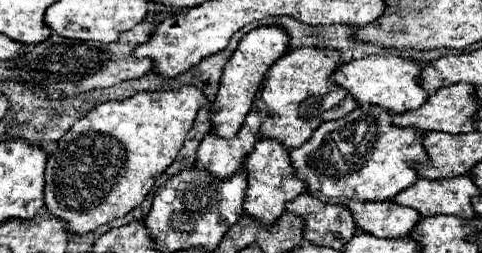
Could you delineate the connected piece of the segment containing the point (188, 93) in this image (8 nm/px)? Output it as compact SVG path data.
M185 85L173 91L139 93L127 101L107 101L93 107L85 117L81 117L59 141L57 151L49 155L45 167L45 207L47 213L59 217L67 223L69 233L85 235L97 227L127 215L131 209L141 205L147 197L155 179L175 161L185 135L193 127L197 111L205 105L205 95L193 87Z

